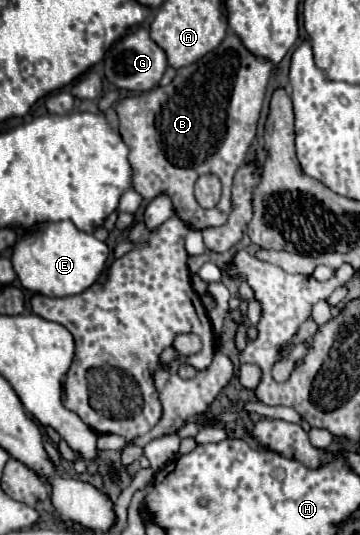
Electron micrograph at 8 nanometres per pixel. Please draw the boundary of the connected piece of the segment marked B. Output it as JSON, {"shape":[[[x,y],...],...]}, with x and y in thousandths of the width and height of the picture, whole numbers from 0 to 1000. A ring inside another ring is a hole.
{"shape":[[[631,64],[625,75],[581,97],[553,116],[497,127],[492,142],[469,161],[436,161],[414,172],[397,172],[386,179],[342,183],[319,194],[319,209],[331,217],[331,247],[347,262],[347,269],[364,277],[358,303],[375,318],[369,329],[369,351],[408,374],[431,374],[447,363],[464,363],[481,378],[486,400],[531,426],[531,430],[569,430],[592,422],[619,422],[631,415],[631,404],[642,396],[642,344],[653,318],[681,303],[686,280],[708,258],[714,247],[714,224],[725,213],[736,164],[753,142],[753,120],[708,108],[697,97],[686,97],[669,82],[669,75],[653,64]],[[558,325],[597,325],[608,329],[619,344],[614,378],[586,389],[564,393],[542,366],[536,348],[547,329]]]}

